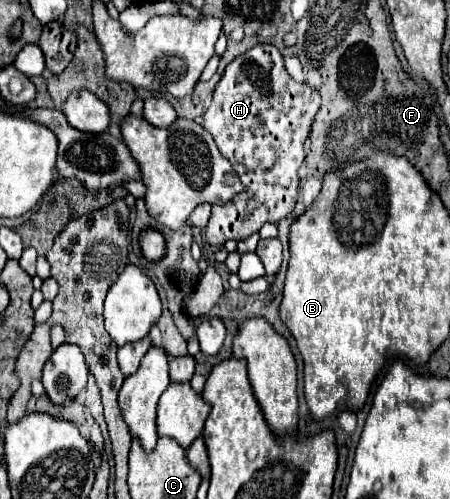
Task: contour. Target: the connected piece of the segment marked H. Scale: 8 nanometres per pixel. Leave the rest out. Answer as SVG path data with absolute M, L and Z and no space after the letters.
M257 44L247 50L247 54L235 58L227 66L223 78L213 92L213 102L203 114L203 126L207 132L211 132L221 156L231 162L235 174L243 184L243 190L235 194L229 202L211 206L211 218L207 224L207 242L211 246L221 248L227 240L245 240L251 234L259 232L265 222L279 222L281 218L291 214L299 192L297 170L305 158L303 144L309 138L313 118L319 110L319 102L321 98L315 88L305 82L295 82L287 74L283 56L273 44Z

